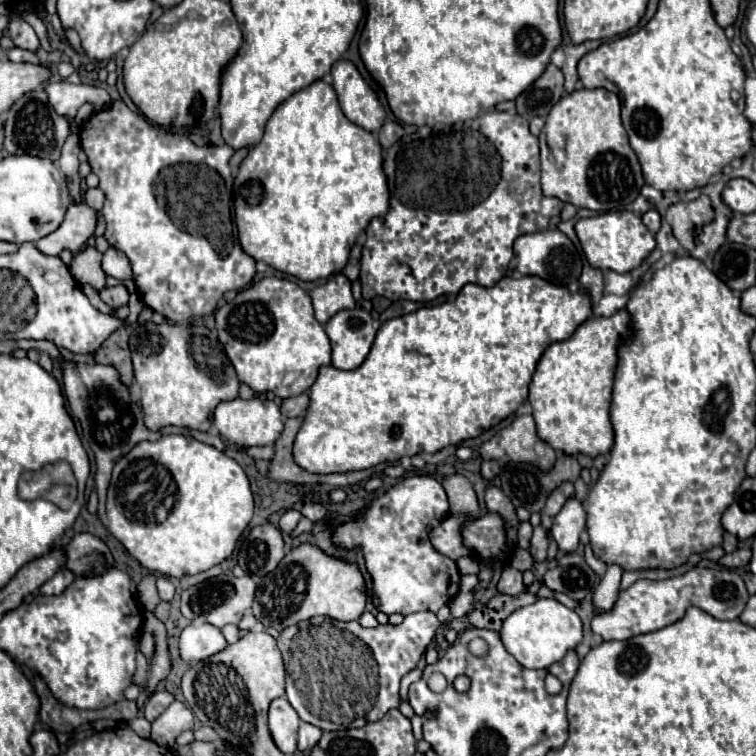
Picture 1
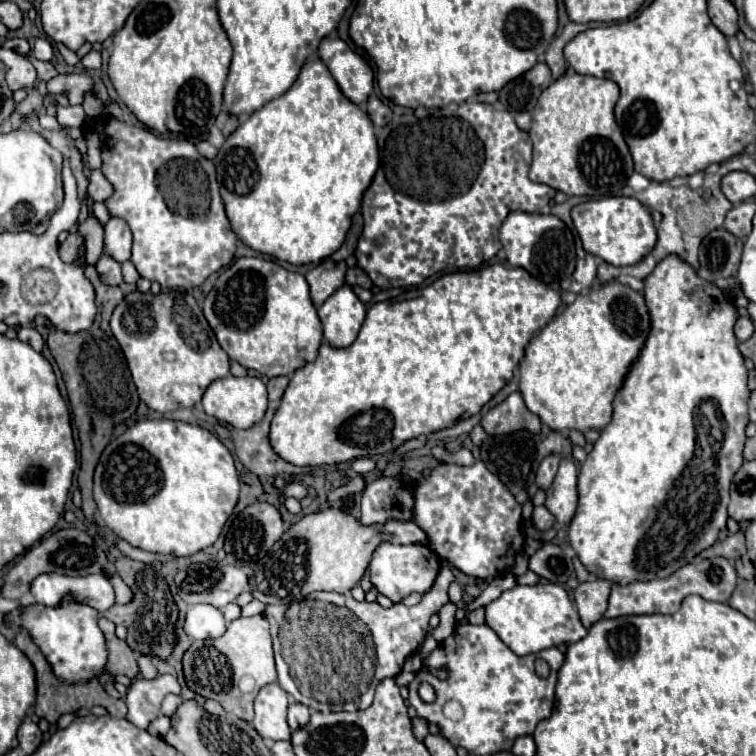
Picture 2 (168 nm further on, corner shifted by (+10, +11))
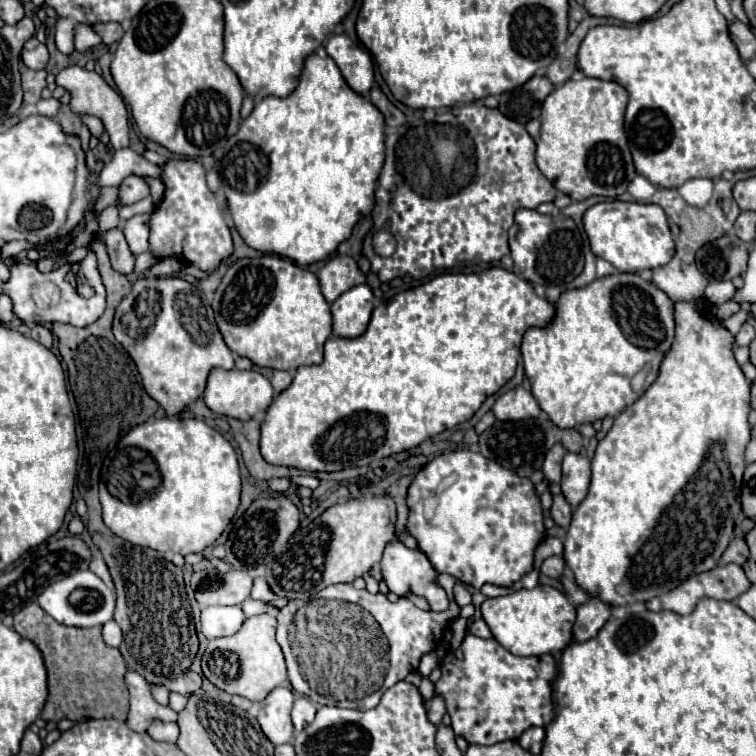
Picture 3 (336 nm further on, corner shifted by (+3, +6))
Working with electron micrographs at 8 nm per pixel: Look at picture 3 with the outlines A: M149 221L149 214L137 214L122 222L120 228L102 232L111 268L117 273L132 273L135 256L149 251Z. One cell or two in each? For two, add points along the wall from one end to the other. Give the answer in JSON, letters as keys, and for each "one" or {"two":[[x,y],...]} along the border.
{"A":{"two":[[120,227],[126,245],[134,256]]}}

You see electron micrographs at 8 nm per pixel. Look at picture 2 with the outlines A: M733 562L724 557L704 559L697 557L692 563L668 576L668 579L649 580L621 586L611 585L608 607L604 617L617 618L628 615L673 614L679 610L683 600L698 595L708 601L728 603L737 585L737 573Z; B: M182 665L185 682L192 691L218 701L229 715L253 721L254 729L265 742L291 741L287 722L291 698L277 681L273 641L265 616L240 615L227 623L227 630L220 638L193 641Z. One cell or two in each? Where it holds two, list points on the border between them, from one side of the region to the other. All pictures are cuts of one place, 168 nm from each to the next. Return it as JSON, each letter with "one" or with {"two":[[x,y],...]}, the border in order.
{"A":"one","B":{"two":[[277,682],[268,683],[257,692],[252,702],[253,720]]}}

